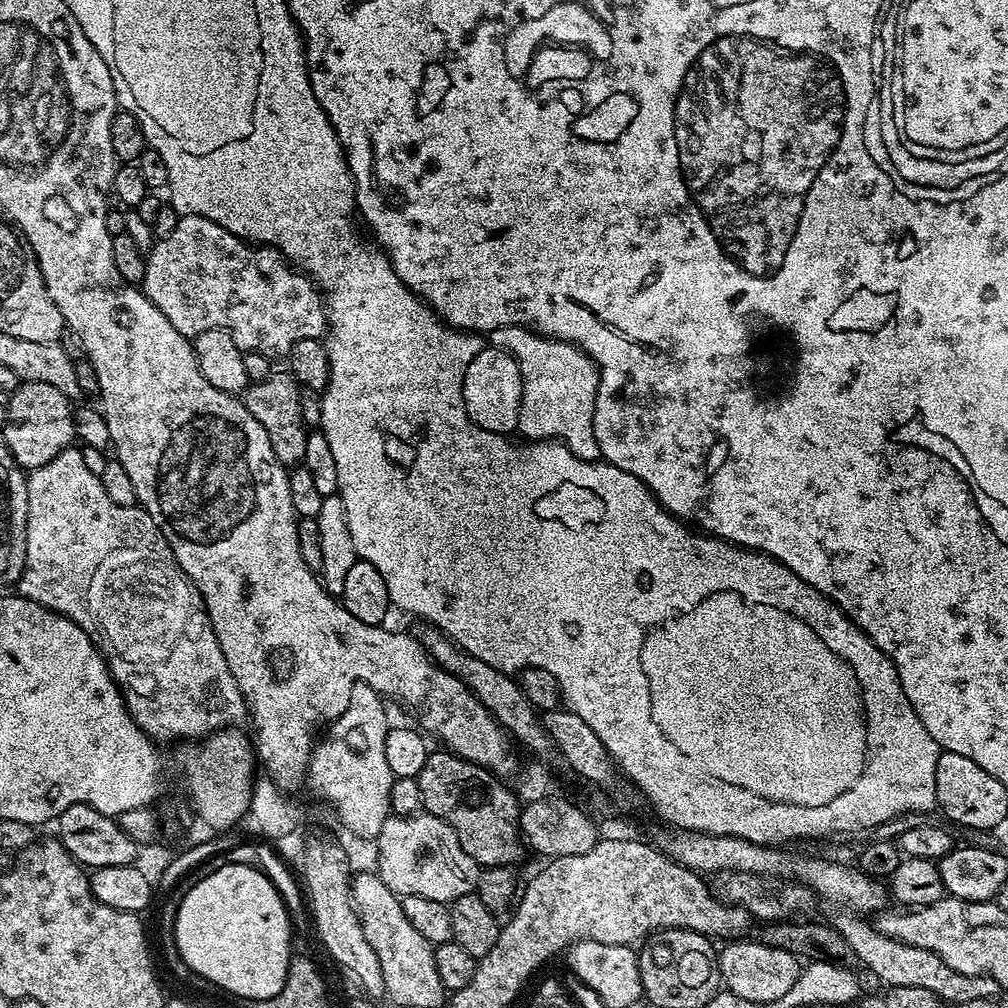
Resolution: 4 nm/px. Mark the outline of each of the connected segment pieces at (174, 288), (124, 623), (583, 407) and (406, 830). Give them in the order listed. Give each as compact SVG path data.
M191 214L181 215L178 226L174 226L174 231L166 236L161 236L152 245L152 249L147 253L145 264L146 274L140 285L144 295L148 300L154 302L154 306L158 306L158 310L166 316L170 324L174 326L174 330L178 330L178 334L194 338L198 334L202 334L206 330L226 330L230 334L230 338L234 338L234 342L240 347L240 351L257 352L271 358L287 357L289 350L294 346L294 342L298 342L302 338L314 338L320 340L328 330L328 313L326 311L326 300L319 288L309 277L305 276L299 268L293 266L289 261L285 260L283 254L277 248L267 246L257 246L249 241L243 240L240 236L230 234L230 230L226 230L222 226L218 226L218 222L210 222L210 218L205 216L194 216Z
M69 446L58 454L58 458L50 458L46 466L33 468L27 473L28 478L28 513L26 514L26 567L18 581L19 595L28 600L38 602L46 606L50 611L57 612L63 616L69 616L79 628L92 638L92 641L100 649L108 669L120 691L127 697L126 703L131 711L136 725L151 736L153 741L160 740L188 740L196 742L205 736L211 736L213 732L221 728L239 725L246 716L244 699L238 690L238 682L234 682L234 674L230 674L230 666L226 666L226 658L222 658L222 646L218 646L218 638L214 638L214 630L210 626L208 611L200 592L194 586L182 566L174 558L162 530L150 518L145 508L139 506L118 506L118 502L106 494L106 486L102 486L100 477L94 475L86 467L86 458L79 447Z
M518 324L494 330L490 340L517 360L522 376L521 410L518 432L533 440L558 440L583 460L601 459L594 438L594 402L598 394L600 372L586 353L565 340L541 336Z
M389 814L386 822L382 822L382 830L374 838L375 844L375 871L395 896L418 894L418 898L430 898L433 902L451 905L452 901L473 895L476 891L481 865L470 858L466 850L462 850L458 834L454 834L450 825L437 816Z

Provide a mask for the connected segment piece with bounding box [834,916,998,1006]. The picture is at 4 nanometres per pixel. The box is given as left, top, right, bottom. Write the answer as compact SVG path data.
M840 916L834 920L834 926L840 931L842 938L846 938L852 956L860 959L881 980L881 985L889 988L918 986L922 990L930 990L949 1005L956 1006L962 1006L971 1000L987 1000L997 995L996 983L989 976L958 974L958 970L950 970L950 966L946 966L946 962L942 962L942 958L938 958L930 950L886 938L886 934L878 931L869 921L867 924L856 916Z

